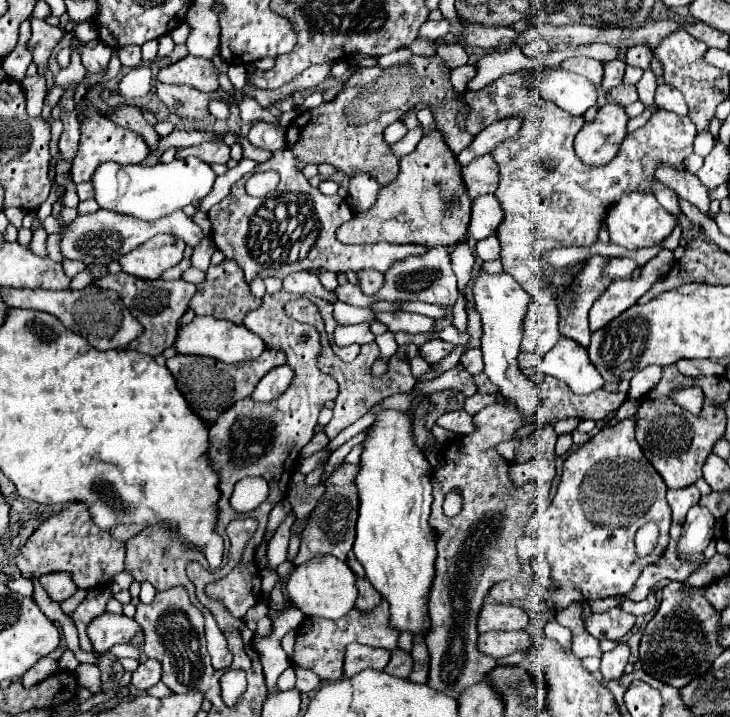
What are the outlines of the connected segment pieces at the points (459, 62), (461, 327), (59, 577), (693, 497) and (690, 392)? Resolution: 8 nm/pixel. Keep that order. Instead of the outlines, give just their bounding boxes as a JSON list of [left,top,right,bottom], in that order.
[[436,44,466,70],[452,294,466,332],[40,572,78,602],[666,484,700,540],[678,386,704,414]]

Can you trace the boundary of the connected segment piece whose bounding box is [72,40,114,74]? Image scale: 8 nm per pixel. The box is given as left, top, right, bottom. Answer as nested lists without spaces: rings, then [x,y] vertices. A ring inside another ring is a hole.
[[[72,40],[72,48],[78,48],[82,52],[82,64],[90,74],[102,74],[108,68],[114,52],[114,48],[108,48],[103,42],[99,42],[96,48],[86,48],[78,40]]]

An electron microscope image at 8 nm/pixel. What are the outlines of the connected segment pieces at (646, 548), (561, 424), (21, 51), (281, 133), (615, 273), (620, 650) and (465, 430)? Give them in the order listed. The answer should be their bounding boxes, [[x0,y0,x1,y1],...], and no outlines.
[[635,523,659,557],[554,418,578,436],[2,20,32,82],[248,122,286,148],[608,258,638,278],[600,642,630,682],[436,410,474,434]]

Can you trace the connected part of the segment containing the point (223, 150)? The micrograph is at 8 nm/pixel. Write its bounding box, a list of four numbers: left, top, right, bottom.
[176,142,230,164]

